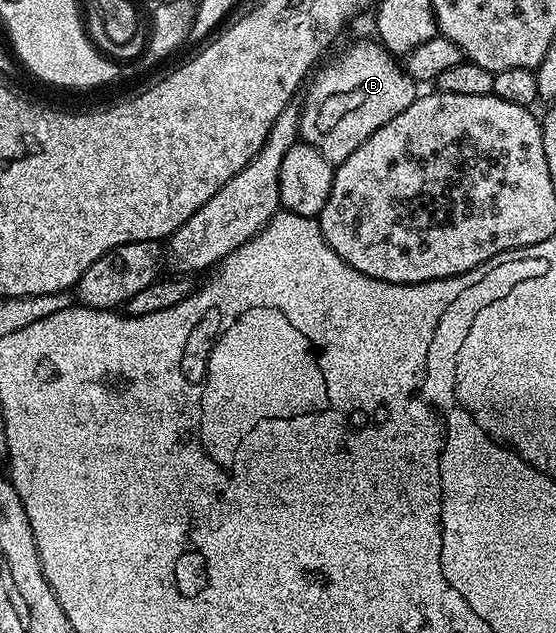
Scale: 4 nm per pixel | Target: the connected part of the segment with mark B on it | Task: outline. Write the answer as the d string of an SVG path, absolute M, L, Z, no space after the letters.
M380 41L357 42L345 50L317 79L314 77L304 91L305 103L300 103L300 141L318 149L332 164L340 164L367 140L387 120L395 120L403 108L419 97L418 83L405 71L404 65L390 54Z

